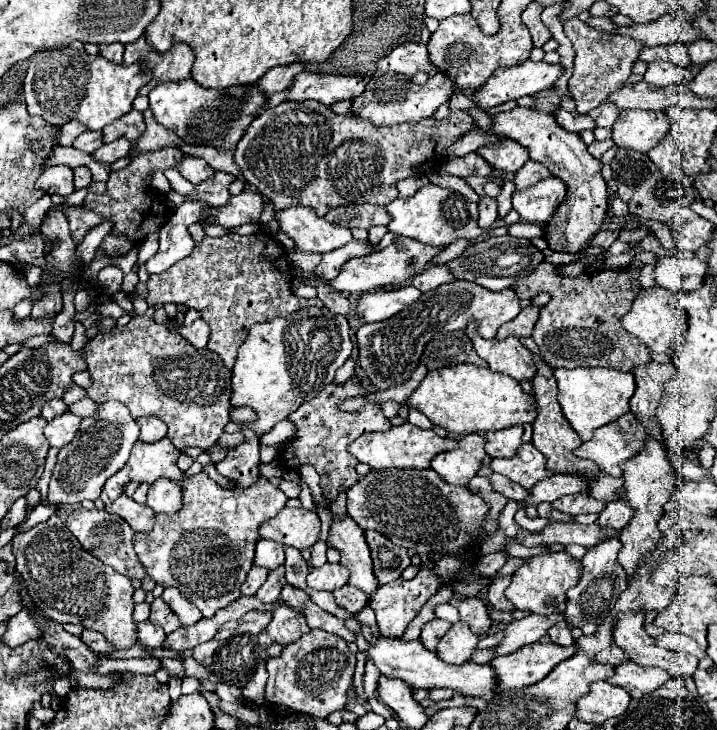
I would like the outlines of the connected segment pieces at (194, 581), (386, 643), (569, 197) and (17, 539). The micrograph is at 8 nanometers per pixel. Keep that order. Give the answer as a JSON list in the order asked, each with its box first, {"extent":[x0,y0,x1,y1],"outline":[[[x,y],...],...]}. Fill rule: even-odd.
[{"extent":[134,474,288,618],"outline":[[[206,474],[190,476],[184,480],[184,492],[182,492],[182,510],[176,514],[156,514],[156,524],[152,532],[136,532],[134,534],[134,550],[140,562],[146,568],[146,574],[152,576],[158,584],[164,588],[176,586],[180,592],[200,608],[202,616],[210,618],[220,608],[226,608],[230,602],[234,602],[240,596],[240,586],[246,580],[246,574],[250,572],[254,564],[254,548],[256,542],[262,538],[258,528],[266,520],[274,518],[288,502],[288,496],[274,488],[266,478],[260,476],[256,484],[246,488],[244,492],[234,492],[228,488],[222,488],[218,482],[214,482]]]},{"extent":[368,638,498,702],"outline":[[[376,638],[376,644],[368,648],[368,654],[384,676],[402,678],[412,688],[436,688],[436,686],[438,688],[452,688],[454,692],[482,698],[486,702],[490,702],[496,694],[498,678],[496,678],[490,664],[474,664],[474,662],[464,662],[460,666],[444,664],[438,660],[436,652],[426,650],[420,640],[404,642],[404,640],[394,640],[394,638]]]},{"extent":[494,108,608,254],"outline":[[[514,108],[510,112],[502,112],[494,122],[494,132],[504,134],[512,140],[516,140],[520,146],[524,146],[532,160],[544,164],[552,176],[560,178],[566,184],[566,196],[560,202],[560,206],[554,210],[554,214],[548,218],[546,224],[542,224],[544,240],[548,242],[548,248],[552,252],[568,252],[578,254],[586,248],[590,248],[590,240],[600,232],[606,212],[608,212],[608,186],[602,178],[602,162],[588,154],[586,144],[578,134],[570,134],[564,128],[560,128],[550,114],[532,112],[530,108]]]},{"extent":[14,516,138,648],"outline":[[[50,516],[46,522],[36,524],[34,528],[20,532],[14,536],[14,556],[16,556],[16,572],[24,580],[28,594],[32,596],[34,604],[52,620],[56,622],[70,622],[70,624],[80,624],[88,630],[100,632],[114,648],[132,648],[138,642],[136,636],[136,624],[132,620],[132,610],[134,610],[134,588],[130,580],[116,572],[114,568],[100,564],[90,552],[82,548],[82,544],[68,532],[64,520],[60,516]]]}]

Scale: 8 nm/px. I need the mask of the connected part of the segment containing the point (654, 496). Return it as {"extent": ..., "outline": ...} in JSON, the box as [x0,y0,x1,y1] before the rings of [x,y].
{"extent":[618,434,676,576],"outline":[[[650,434],[646,438],[646,448],[626,460],[622,464],[622,478],[624,478],[624,502],[628,502],[634,510],[634,516],[630,524],[624,528],[624,532],[618,536],[622,542],[622,550],[618,552],[618,562],[624,566],[628,576],[634,576],[636,568],[640,566],[640,560],[644,560],[644,552],[650,552],[650,548],[656,548],[660,542],[660,530],[658,520],[662,518],[664,510],[662,506],[668,502],[672,490],[676,488],[676,468],[666,458],[666,452],[658,440],[654,440]]]}

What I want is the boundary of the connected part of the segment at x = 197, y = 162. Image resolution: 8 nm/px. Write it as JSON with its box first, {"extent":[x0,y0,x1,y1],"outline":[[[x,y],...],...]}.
{"extent":[176,156,214,184],"outline":[[[184,156],[184,160],[180,160],[176,164],[176,170],[192,184],[200,184],[214,174],[214,170],[208,166],[208,162],[202,158],[196,158],[196,156]]]}

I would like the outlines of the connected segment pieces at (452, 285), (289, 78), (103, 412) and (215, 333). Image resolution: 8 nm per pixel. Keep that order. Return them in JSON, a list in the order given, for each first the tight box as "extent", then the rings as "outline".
[{"extent":[354,280,520,390],"outline":[[[462,280],[448,282],[432,292],[424,292],[420,300],[412,302],[408,308],[404,308],[402,312],[398,312],[388,320],[362,324],[356,330],[358,356],[356,356],[354,376],[368,390],[386,390],[400,386],[406,380],[410,380],[412,372],[420,362],[424,346],[434,338],[434,334],[466,330],[468,324],[474,322],[476,332],[482,338],[494,338],[496,330],[502,324],[514,320],[518,314],[520,314],[520,300],[516,292],[510,288],[492,292],[480,288],[478,284],[468,284]]]},{"extent":[256,64,306,96],"outline":[[[288,64],[284,68],[272,68],[272,72],[268,72],[268,76],[264,76],[264,80],[258,80],[256,84],[260,84],[260,88],[264,88],[268,96],[272,96],[274,92],[290,88],[294,82],[294,76],[302,72],[304,66],[306,64]]]},{"extent":[48,400,140,506],"outline":[[[116,400],[98,404],[96,414],[82,418],[74,440],[60,450],[58,462],[50,480],[48,502],[74,506],[74,504],[80,504],[82,500],[100,498],[104,482],[128,462],[130,450],[138,440],[138,432],[140,432],[140,426],[130,416],[124,404]]]},{"extent":[146,232,322,368],"outline":[[[264,232],[250,236],[226,234],[204,238],[202,244],[194,246],[190,256],[160,274],[150,274],[146,282],[146,302],[148,306],[172,302],[176,306],[184,304],[188,308],[196,308],[212,330],[208,348],[222,358],[226,368],[232,368],[236,362],[236,350],[246,340],[252,324],[270,322],[306,306],[322,306],[320,300],[296,298],[290,284],[290,264],[282,244]]]}]

